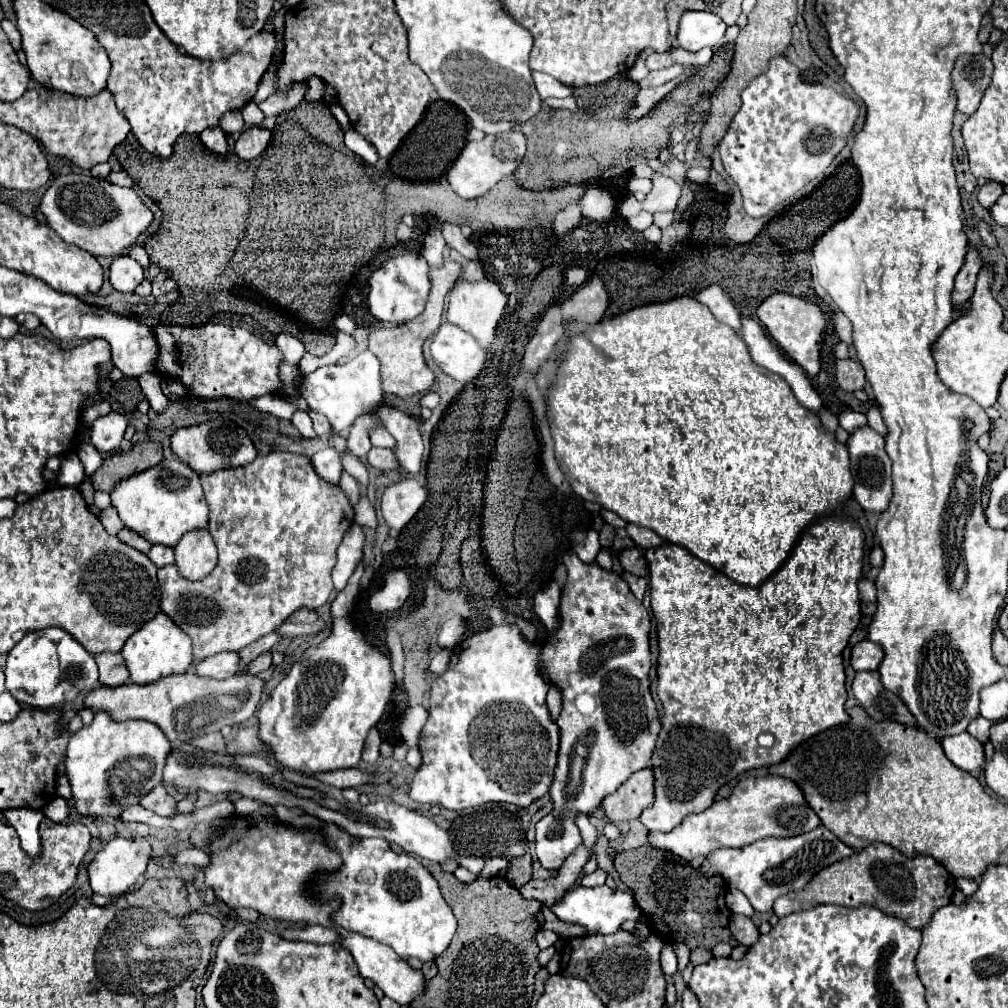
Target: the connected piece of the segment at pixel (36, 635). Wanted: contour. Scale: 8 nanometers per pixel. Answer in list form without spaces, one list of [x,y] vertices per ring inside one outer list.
[[[44,628],[26,634],[10,652],[6,660],[6,690],[28,706],[48,710],[64,702],[84,696],[98,686],[98,666],[94,656],[82,648],[66,630]]]

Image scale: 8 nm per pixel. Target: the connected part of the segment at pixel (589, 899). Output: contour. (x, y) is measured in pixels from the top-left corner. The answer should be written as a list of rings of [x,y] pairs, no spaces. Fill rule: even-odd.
[[[606,884],[596,888],[586,888],[586,886],[572,888],[556,906],[552,906],[552,912],[564,922],[576,922],[586,926],[588,932],[604,932],[604,934],[620,930],[620,924],[624,920],[638,920],[638,906],[632,894],[612,890]]]

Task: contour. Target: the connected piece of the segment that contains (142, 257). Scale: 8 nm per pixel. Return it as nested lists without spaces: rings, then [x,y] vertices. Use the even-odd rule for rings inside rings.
[[[134,246],[134,248],[130,248],[128,256],[132,256],[142,268],[148,268],[148,266],[150,266],[150,260],[148,260],[148,254],[146,254],[144,246]]]

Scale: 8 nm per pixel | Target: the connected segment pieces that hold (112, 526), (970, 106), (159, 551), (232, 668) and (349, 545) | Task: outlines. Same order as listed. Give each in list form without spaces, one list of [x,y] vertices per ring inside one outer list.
[[[114,506],[102,510],[98,518],[100,518],[100,522],[104,524],[106,532],[110,532],[110,534],[118,534],[118,532],[124,528],[124,524],[122,524],[122,520],[120,520],[120,516],[118,516],[118,512],[116,512]]]
[[[982,54],[976,56],[958,56],[954,70],[952,70],[952,88],[958,96],[958,110],[964,114],[972,114],[984,90],[990,86],[992,80],[992,60],[984,58]]]
[[[154,544],[148,552],[148,558],[158,566],[168,566],[168,564],[174,564],[174,550],[170,546],[160,546],[160,544]]]
[[[222,652],[214,654],[210,658],[204,658],[196,664],[198,676],[210,676],[210,678],[230,678],[238,672],[238,654],[236,652]]]
[[[354,522],[342,538],[342,544],[338,548],[338,562],[332,570],[332,580],[334,580],[336,590],[342,590],[346,586],[348,578],[352,576],[356,566],[362,562],[364,540],[366,540],[366,536],[364,536],[362,526]]]

